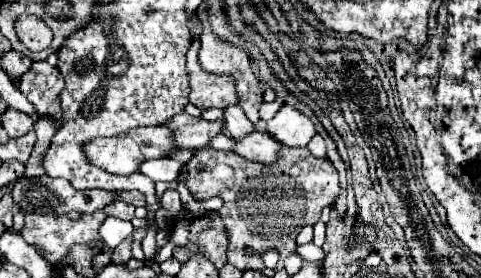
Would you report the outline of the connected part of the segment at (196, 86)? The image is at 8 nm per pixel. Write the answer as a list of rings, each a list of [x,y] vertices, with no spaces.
[[[193,40],[189,52],[187,52],[187,72],[189,72],[189,100],[199,110],[203,108],[229,108],[237,106],[237,92],[233,88],[233,76],[213,76],[211,72],[205,72],[199,68],[199,48],[201,42]]]

